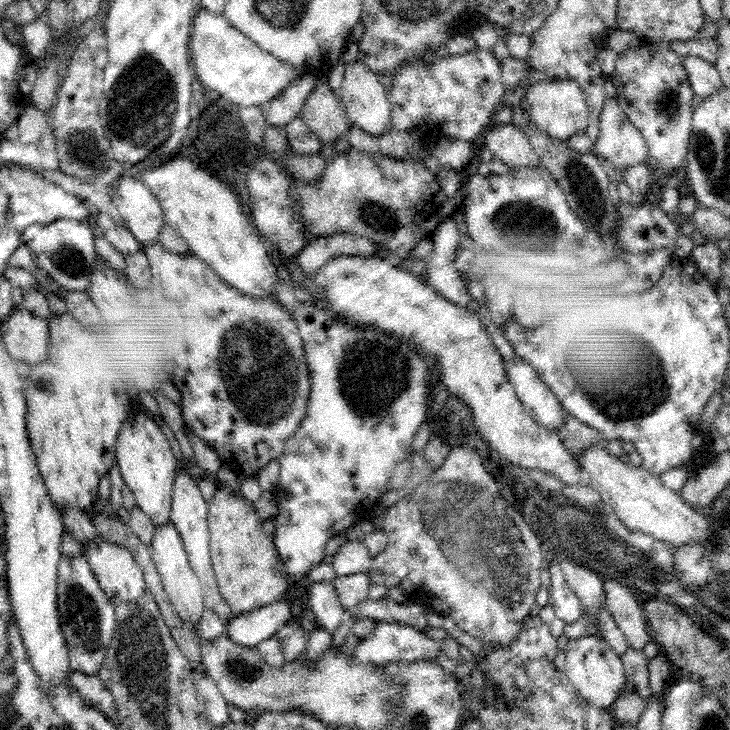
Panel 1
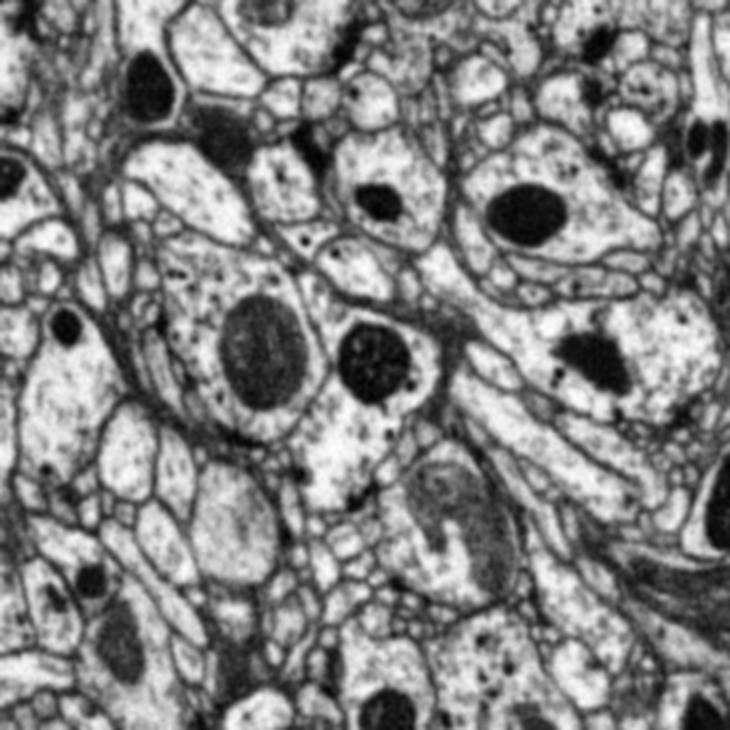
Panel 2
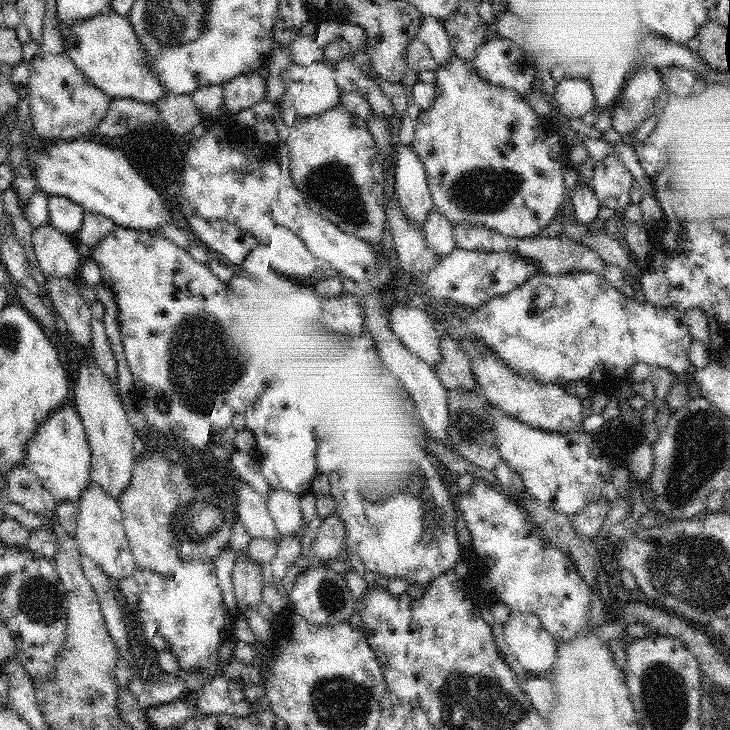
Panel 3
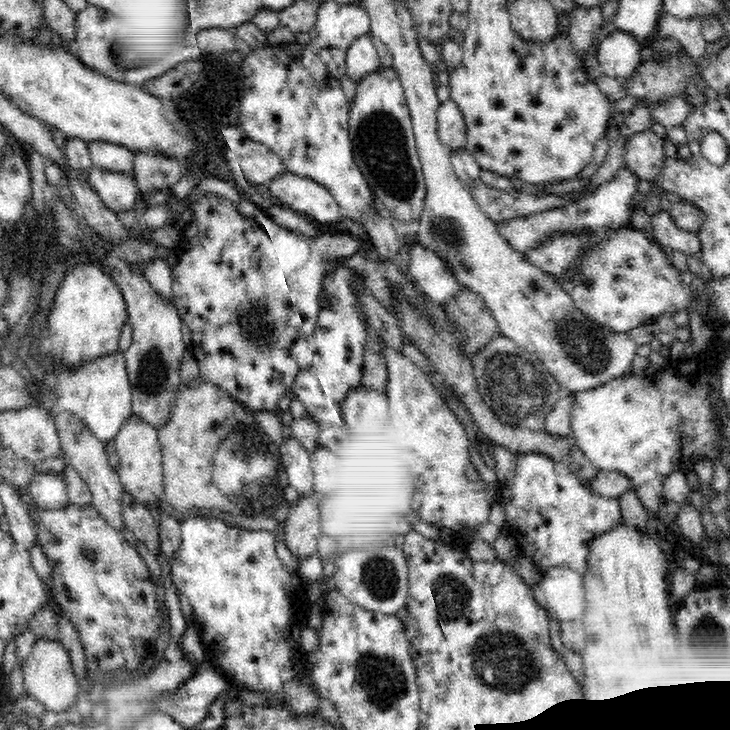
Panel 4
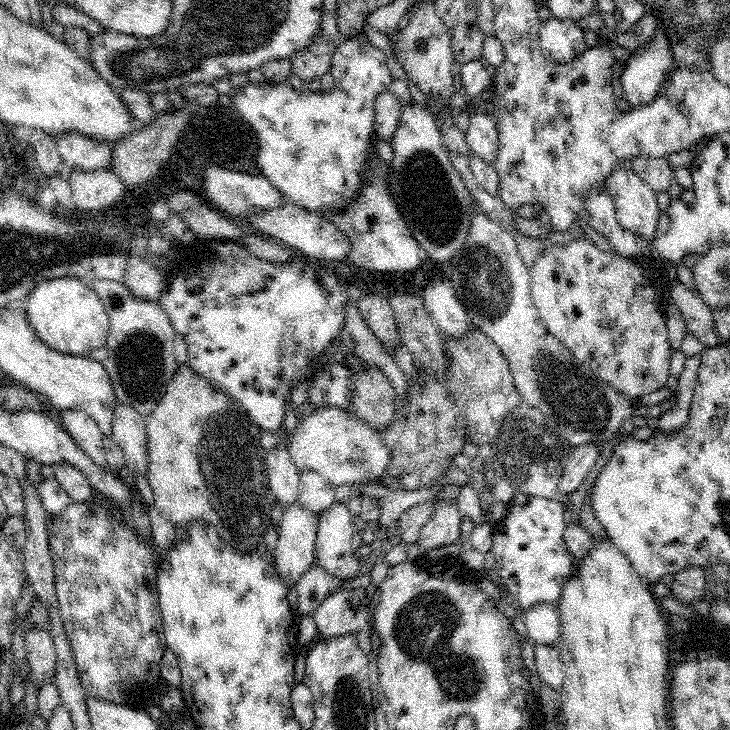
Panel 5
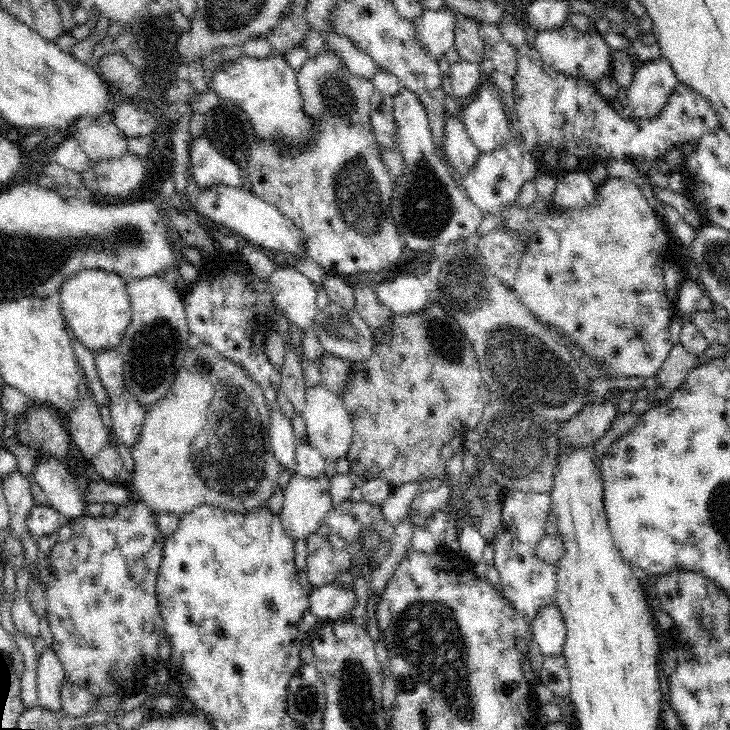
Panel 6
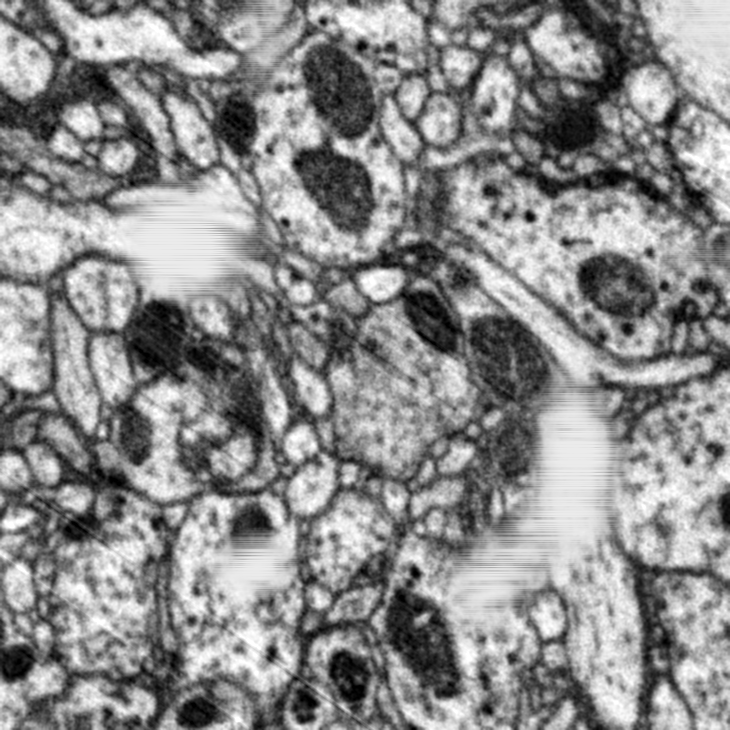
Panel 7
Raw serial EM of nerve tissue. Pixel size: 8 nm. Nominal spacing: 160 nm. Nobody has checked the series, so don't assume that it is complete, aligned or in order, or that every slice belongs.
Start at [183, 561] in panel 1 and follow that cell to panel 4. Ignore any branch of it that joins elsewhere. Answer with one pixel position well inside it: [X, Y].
[138, 444]

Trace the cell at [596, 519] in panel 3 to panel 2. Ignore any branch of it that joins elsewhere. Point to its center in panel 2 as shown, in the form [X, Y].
[670, 520]

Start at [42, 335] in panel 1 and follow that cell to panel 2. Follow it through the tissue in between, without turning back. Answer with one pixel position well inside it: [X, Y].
[17, 330]

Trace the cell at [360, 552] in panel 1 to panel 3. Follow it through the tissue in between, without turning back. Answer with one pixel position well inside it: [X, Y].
[286, 510]

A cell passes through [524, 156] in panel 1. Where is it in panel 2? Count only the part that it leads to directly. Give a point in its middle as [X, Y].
[497, 132]

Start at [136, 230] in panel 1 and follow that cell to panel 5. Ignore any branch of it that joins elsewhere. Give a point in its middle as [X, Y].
[81, 154]

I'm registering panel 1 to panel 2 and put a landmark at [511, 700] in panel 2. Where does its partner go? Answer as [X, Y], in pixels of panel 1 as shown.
[525, 701]

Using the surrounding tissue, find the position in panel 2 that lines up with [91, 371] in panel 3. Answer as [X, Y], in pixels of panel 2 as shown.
[149, 355]

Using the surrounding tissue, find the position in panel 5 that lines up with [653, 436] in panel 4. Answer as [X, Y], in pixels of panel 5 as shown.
[655, 509]

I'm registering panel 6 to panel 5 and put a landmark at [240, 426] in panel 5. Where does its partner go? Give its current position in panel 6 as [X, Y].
[248, 431]

